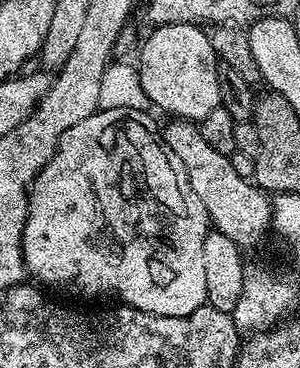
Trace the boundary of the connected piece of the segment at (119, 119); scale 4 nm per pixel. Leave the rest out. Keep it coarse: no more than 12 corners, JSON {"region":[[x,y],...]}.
{"region":[[98,108],[35,176],[40,286],[208,304],[209,230],[150,112]]}

